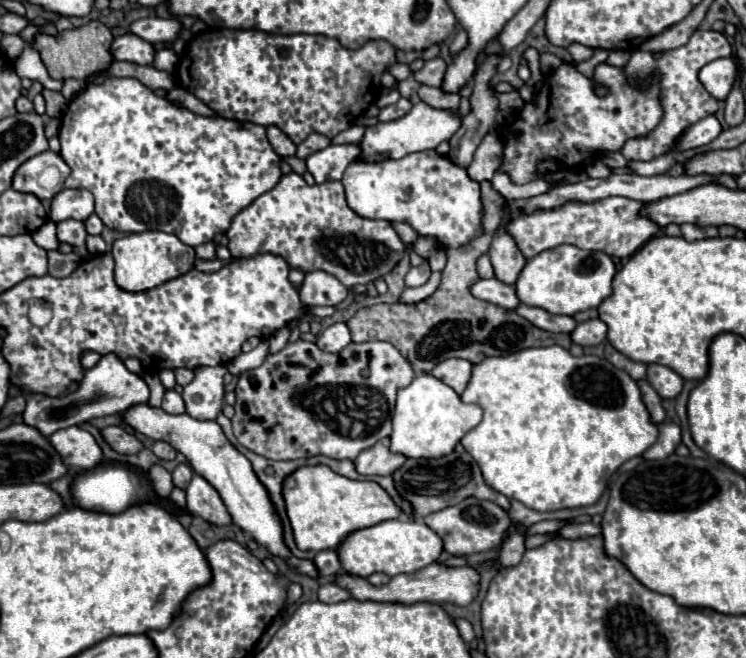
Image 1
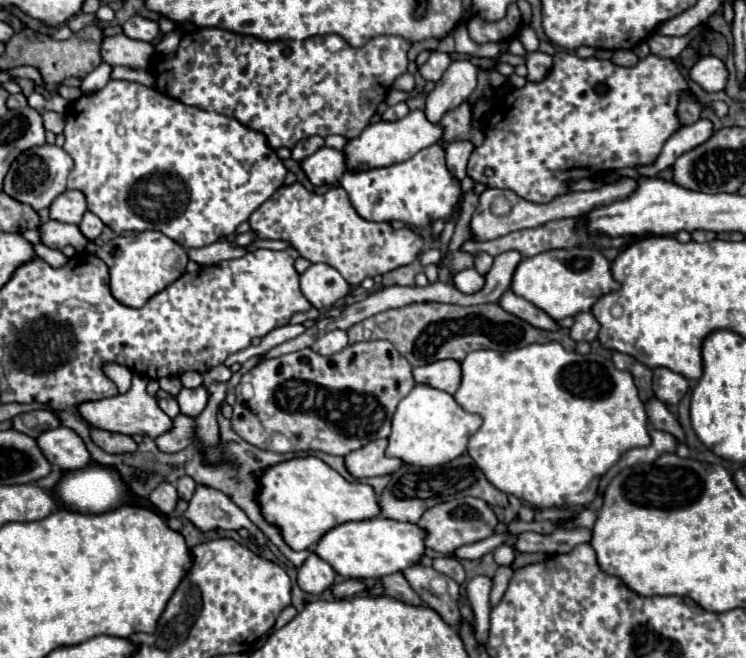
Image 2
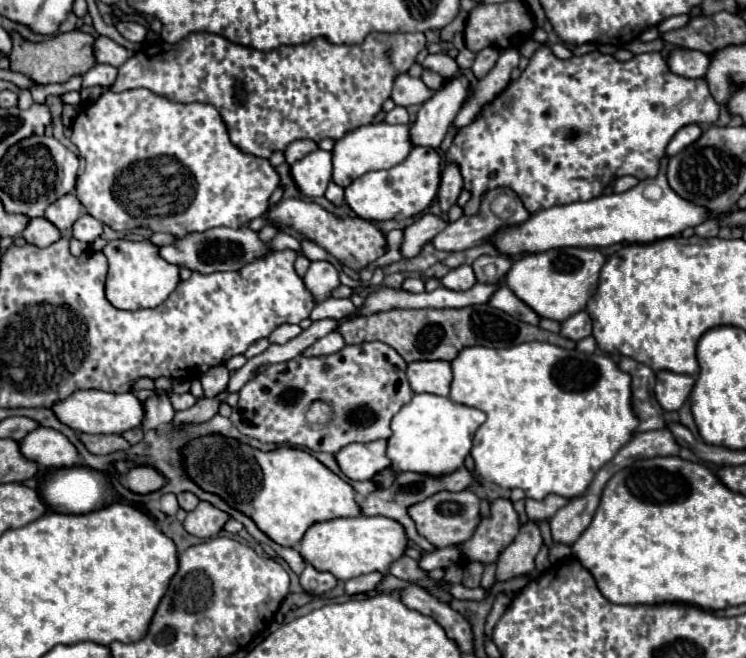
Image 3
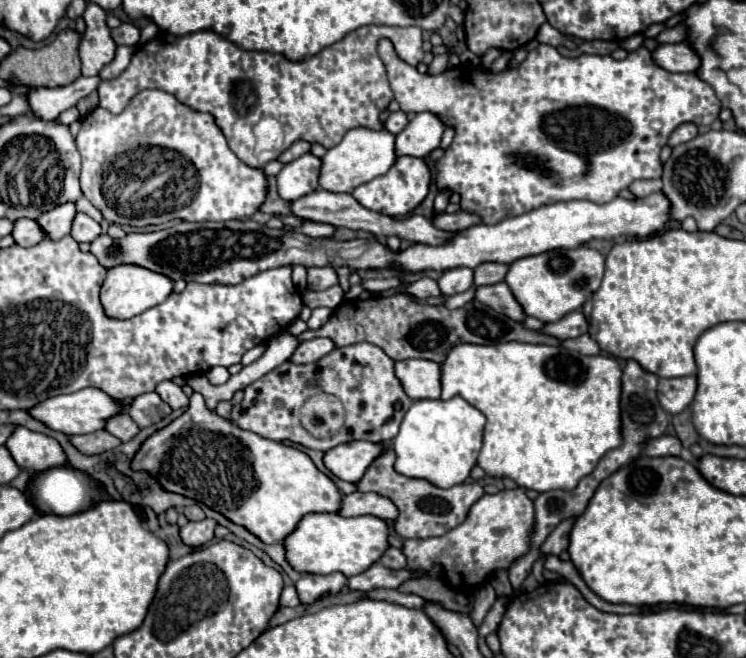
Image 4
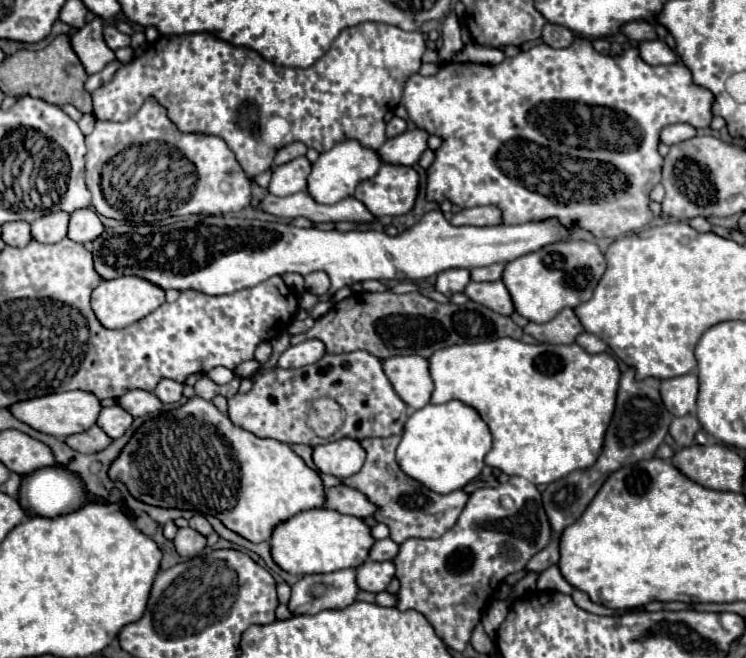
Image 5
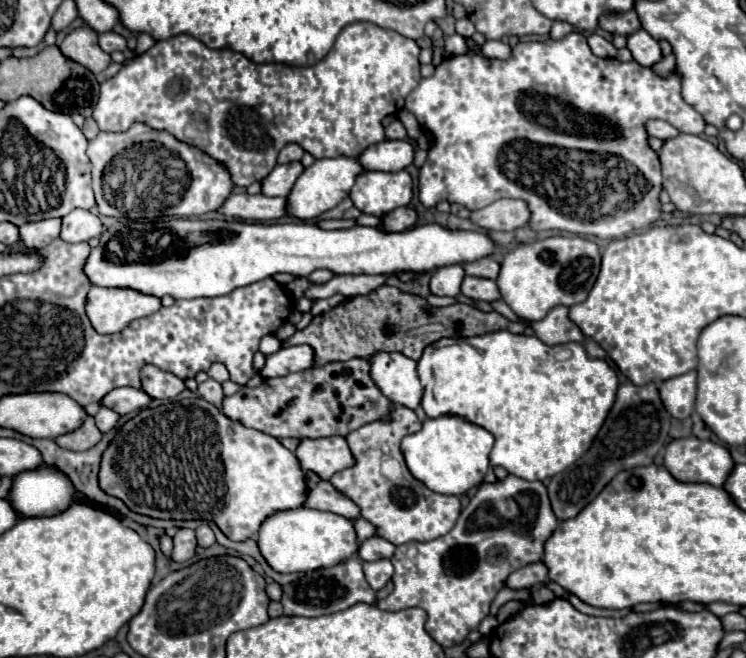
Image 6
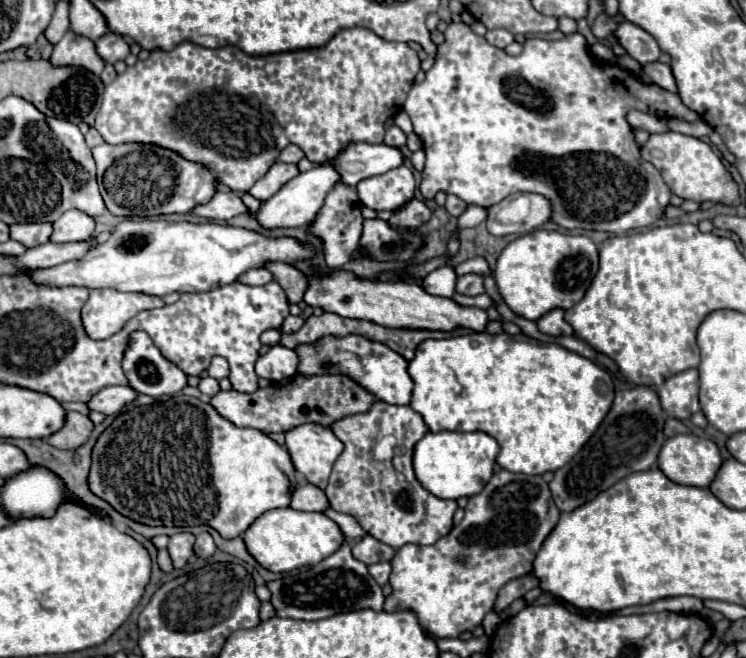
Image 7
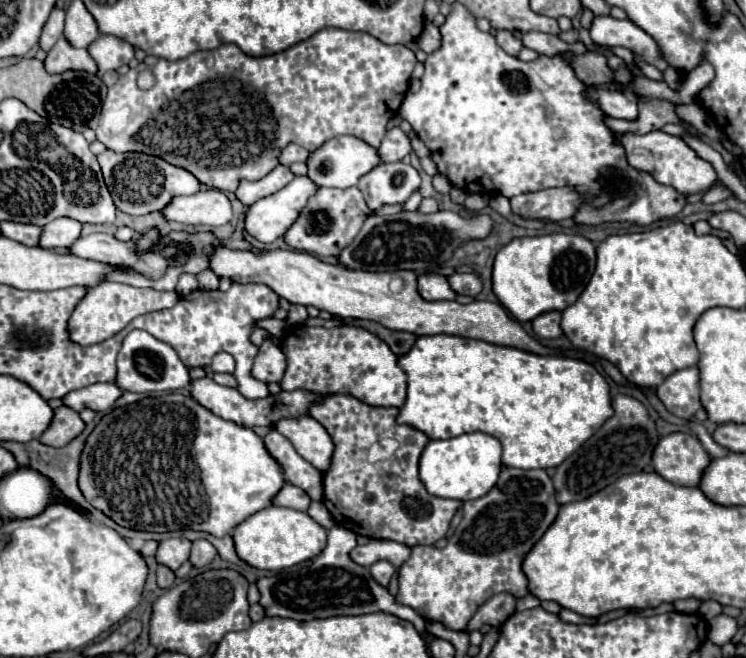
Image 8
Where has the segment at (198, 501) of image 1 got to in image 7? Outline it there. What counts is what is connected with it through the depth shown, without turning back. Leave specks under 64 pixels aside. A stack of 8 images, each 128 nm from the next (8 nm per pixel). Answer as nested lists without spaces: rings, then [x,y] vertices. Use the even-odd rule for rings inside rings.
[[[180,532],[180,534],[174,534],[170,536],[170,542],[168,542],[168,552],[172,556],[172,562],[174,562],[174,568],[182,568],[188,558],[192,556],[192,550],[194,548],[194,534],[190,532]]]

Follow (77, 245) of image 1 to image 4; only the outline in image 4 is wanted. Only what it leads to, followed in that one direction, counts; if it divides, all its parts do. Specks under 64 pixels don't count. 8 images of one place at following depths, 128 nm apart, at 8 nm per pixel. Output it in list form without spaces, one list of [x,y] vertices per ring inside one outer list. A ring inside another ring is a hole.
[[[28,218],[14,222],[12,236],[18,246],[36,246],[36,244],[40,244],[40,240],[46,238],[40,224],[36,224],[36,220],[28,220]]]

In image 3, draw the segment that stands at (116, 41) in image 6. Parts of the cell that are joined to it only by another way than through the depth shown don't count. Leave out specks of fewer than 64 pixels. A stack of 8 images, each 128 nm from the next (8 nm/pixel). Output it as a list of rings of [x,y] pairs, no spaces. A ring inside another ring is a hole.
[[[120,22],[118,32],[130,42],[144,42],[144,38],[148,34],[148,28],[138,24],[138,22]]]

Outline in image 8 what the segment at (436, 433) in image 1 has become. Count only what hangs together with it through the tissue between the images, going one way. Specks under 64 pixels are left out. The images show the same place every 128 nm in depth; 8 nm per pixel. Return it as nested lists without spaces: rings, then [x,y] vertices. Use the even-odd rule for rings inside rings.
[[[470,432],[446,440],[430,440],[420,456],[420,480],[432,496],[454,498],[460,502],[476,500],[496,484],[502,468],[500,456],[500,440],[484,432]]]

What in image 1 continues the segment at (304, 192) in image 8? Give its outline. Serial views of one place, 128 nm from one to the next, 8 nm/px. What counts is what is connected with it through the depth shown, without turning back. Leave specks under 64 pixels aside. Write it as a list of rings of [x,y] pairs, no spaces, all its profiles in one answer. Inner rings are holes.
[[[418,102],[412,106],[412,110],[392,122],[378,122],[374,126],[366,128],[366,134],[360,142],[362,148],[362,160],[366,162],[380,162],[386,158],[402,158],[406,154],[412,152],[422,152],[422,150],[434,150],[440,142],[450,140],[452,134],[460,128],[462,124],[462,116],[456,114],[454,110],[440,110],[440,108],[432,108],[426,102]]]

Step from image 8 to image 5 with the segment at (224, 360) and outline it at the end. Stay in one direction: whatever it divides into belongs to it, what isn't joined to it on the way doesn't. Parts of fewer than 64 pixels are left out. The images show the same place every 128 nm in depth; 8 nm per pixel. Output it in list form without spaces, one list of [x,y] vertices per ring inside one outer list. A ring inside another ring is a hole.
[[[218,366],[218,368],[212,368],[212,370],[208,372],[208,378],[214,380],[216,384],[226,384],[226,382],[230,382],[230,380],[234,378],[234,374],[232,374],[232,370]]]

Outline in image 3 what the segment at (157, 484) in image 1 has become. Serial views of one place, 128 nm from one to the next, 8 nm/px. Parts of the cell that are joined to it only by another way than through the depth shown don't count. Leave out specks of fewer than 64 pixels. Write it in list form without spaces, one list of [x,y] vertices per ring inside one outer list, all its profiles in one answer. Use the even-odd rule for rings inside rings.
[[[164,494],[164,496],[160,498],[160,510],[162,510],[164,514],[168,514],[168,516],[174,516],[176,510],[178,510],[178,500],[176,500],[176,496],[174,496],[174,494]]]

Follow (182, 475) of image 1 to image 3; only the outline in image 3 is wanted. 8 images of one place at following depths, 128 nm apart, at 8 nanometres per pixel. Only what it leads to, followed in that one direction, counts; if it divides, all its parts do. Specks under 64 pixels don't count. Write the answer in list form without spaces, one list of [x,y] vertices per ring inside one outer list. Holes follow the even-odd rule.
[[[180,492],[180,494],[178,494],[178,504],[180,504],[180,508],[184,508],[186,512],[194,510],[198,502],[200,502],[200,500],[198,500],[192,492]]]

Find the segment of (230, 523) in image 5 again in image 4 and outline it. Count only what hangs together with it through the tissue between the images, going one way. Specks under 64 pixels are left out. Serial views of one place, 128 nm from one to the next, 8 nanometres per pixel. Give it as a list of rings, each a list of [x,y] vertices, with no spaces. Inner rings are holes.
[[[198,392],[190,396],[190,406],[180,418],[146,438],[136,458],[132,460],[132,468],[148,470],[166,490],[184,494],[222,512],[232,522],[248,528],[264,544],[284,542],[284,538],[296,530],[302,516],[310,512],[340,512],[342,494],[338,486],[332,478],[314,466],[308,454],[294,446],[266,440],[254,432],[246,432],[236,424],[220,418],[216,412],[206,408],[204,398]]]

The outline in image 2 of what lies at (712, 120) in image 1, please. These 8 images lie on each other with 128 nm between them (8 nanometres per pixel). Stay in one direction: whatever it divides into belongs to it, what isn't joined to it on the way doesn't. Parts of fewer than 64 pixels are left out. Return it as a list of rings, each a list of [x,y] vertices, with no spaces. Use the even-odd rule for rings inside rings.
[[[700,118],[698,122],[694,122],[694,124],[690,124],[690,126],[680,126],[680,128],[666,140],[666,144],[664,144],[664,148],[662,148],[662,152],[660,152],[660,156],[656,158],[654,164],[650,164],[650,166],[640,166],[640,168],[634,168],[634,170],[636,170],[638,174],[642,174],[642,176],[654,176],[654,174],[658,174],[660,170],[672,166],[674,160],[676,160],[678,156],[682,156],[684,152],[688,152],[688,150],[692,150],[692,148],[704,144],[712,134],[714,134],[714,126],[712,126],[712,122],[706,120],[706,118]]]

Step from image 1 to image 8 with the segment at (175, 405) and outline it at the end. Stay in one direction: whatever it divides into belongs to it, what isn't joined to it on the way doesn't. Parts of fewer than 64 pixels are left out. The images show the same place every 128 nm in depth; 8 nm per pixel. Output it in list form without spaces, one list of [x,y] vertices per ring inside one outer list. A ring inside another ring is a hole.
[[[106,382],[106,384],[92,384],[88,388],[80,388],[70,392],[64,398],[64,404],[74,408],[76,412],[80,412],[82,408],[90,408],[96,412],[104,412],[108,408],[114,406],[114,402],[122,396],[124,392],[114,384],[114,382]]]

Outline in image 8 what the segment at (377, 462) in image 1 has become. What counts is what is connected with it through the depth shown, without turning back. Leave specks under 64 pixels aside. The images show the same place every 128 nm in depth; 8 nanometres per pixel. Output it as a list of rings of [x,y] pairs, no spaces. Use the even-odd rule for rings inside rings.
[[[302,416],[294,420],[284,418],[276,424],[276,430],[286,436],[296,452],[320,474],[328,472],[334,454],[334,442],[318,420],[314,420],[312,416]]]

